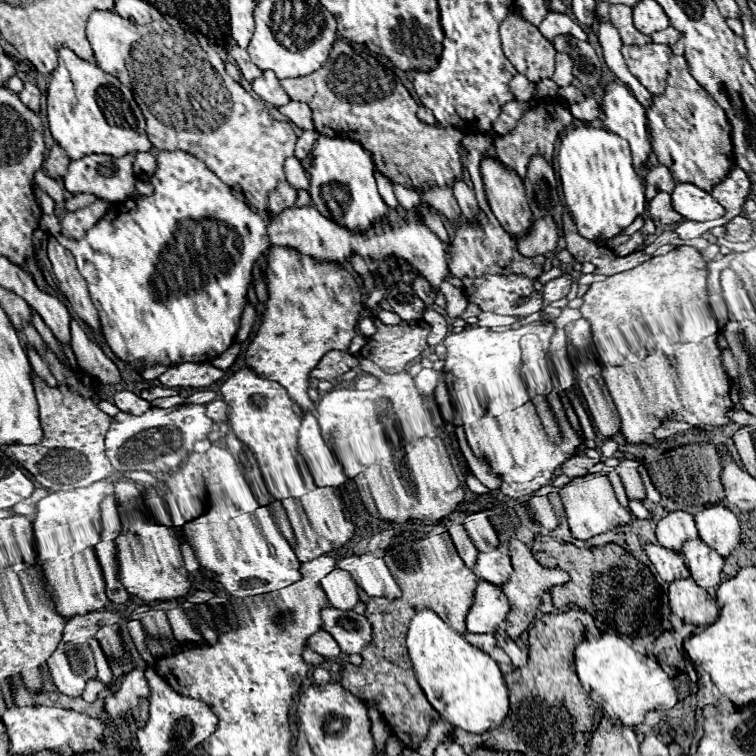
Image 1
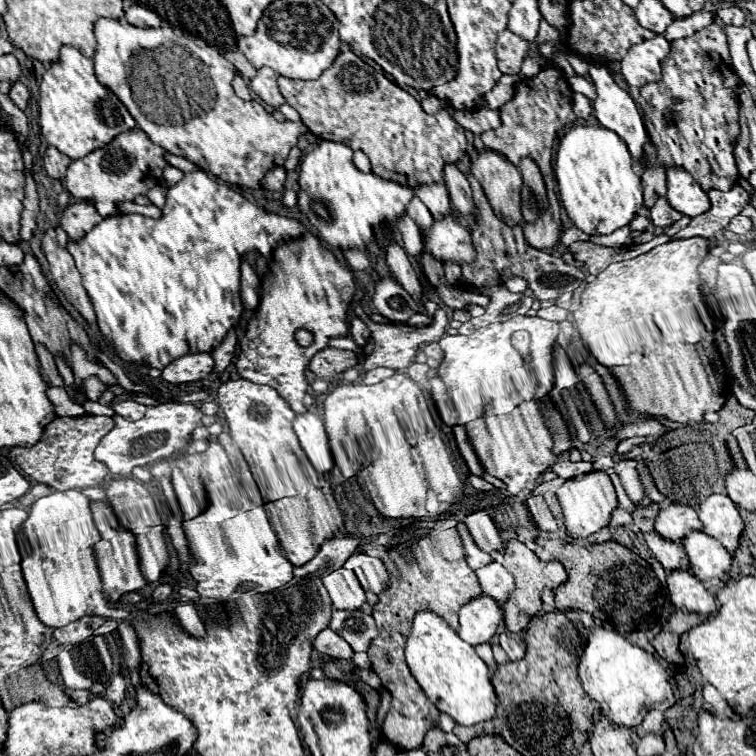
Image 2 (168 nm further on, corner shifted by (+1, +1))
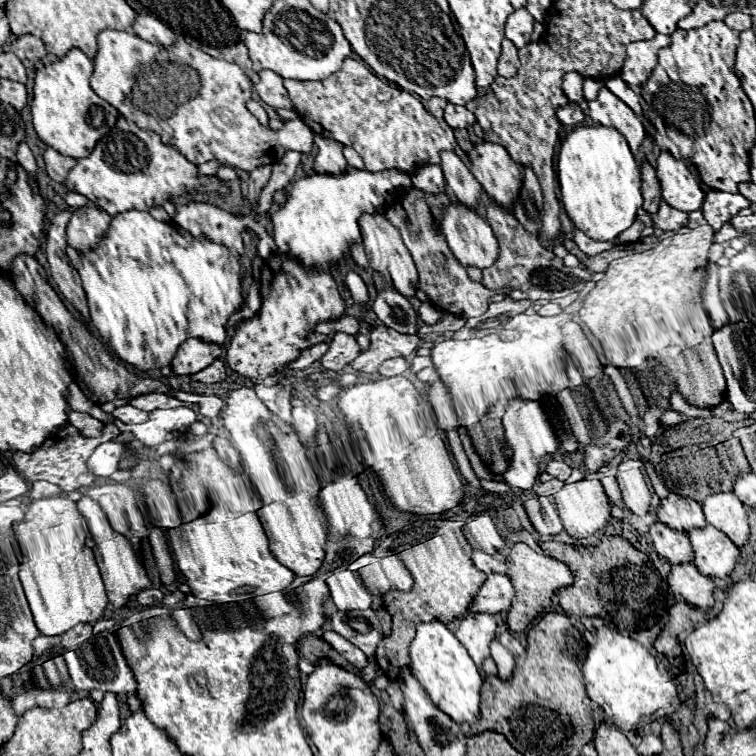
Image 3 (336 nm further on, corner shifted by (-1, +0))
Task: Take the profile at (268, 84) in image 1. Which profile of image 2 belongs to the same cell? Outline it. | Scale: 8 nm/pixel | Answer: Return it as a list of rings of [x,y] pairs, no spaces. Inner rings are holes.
[[[263,67],[257,71],[257,77],[251,79],[251,89],[271,107],[281,107],[285,103],[283,95],[279,93],[279,87],[277,87],[277,73],[269,67]]]

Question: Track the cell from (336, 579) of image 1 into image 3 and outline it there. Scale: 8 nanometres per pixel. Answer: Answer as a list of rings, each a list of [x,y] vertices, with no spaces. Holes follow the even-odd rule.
[[[341,570],[341,572],[331,574],[327,578],[327,586],[337,610],[345,612],[345,610],[355,610],[355,608],[357,610],[371,608],[371,594],[353,572]]]

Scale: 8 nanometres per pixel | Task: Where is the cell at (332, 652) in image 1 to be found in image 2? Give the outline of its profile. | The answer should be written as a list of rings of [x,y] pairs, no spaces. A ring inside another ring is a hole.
[[[323,629],[323,631],[315,637],[313,645],[315,645],[317,651],[321,651],[321,653],[333,657],[333,659],[351,659],[351,657],[353,657],[351,645],[349,645],[341,635],[337,635],[337,633],[331,631],[331,629]]]

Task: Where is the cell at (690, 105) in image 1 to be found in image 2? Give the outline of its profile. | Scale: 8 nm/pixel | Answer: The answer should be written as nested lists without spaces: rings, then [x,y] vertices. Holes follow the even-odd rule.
[[[715,21],[691,37],[673,41],[669,55],[661,63],[661,81],[641,87],[643,117],[655,125],[667,147],[667,165],[689,171],[703,191],[729,191],[739,179],[733,147],[739,137],[735,91],[741,83],[731,69],[721,69],[725,53],[729,53],[725,27]]]

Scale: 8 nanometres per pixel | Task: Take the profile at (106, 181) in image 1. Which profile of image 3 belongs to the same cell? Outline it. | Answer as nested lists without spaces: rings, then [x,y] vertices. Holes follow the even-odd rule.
[[[121,116],[121,120],[117,120],[113,132],[109,136],[101,138],[87,158],[77,160],[77,164],[69,170],[65,186],[71,192],[79,192],[79,194],[87,196],[95,206],[105,210],[109,216],[115,216],[115,214],[125,212],[125,210],[149,210],[151,206],[161,206],[165,200],[169,200],[173,196],[179,196],[183,192],[189,192],[189,190],[197,190],[197,192],[219,190],[219,192],[225,192],[225,188],[223,188],[223,184],[217,176],[197,178],[197,166],[195,164],[191,164],[175,148],[165,146],[155,132],[141,130],[135,122],[125,120],[123,116]]]

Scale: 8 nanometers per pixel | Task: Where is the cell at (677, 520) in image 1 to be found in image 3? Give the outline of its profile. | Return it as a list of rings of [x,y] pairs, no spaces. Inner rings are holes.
[[[669,494],[667,498],[661,500],[657,516],[659,516],[659,522],[679,532],[689,532],[693,528],[707,526],[701,504],[697,504],[691,498],[677,496],[677,494]]]

